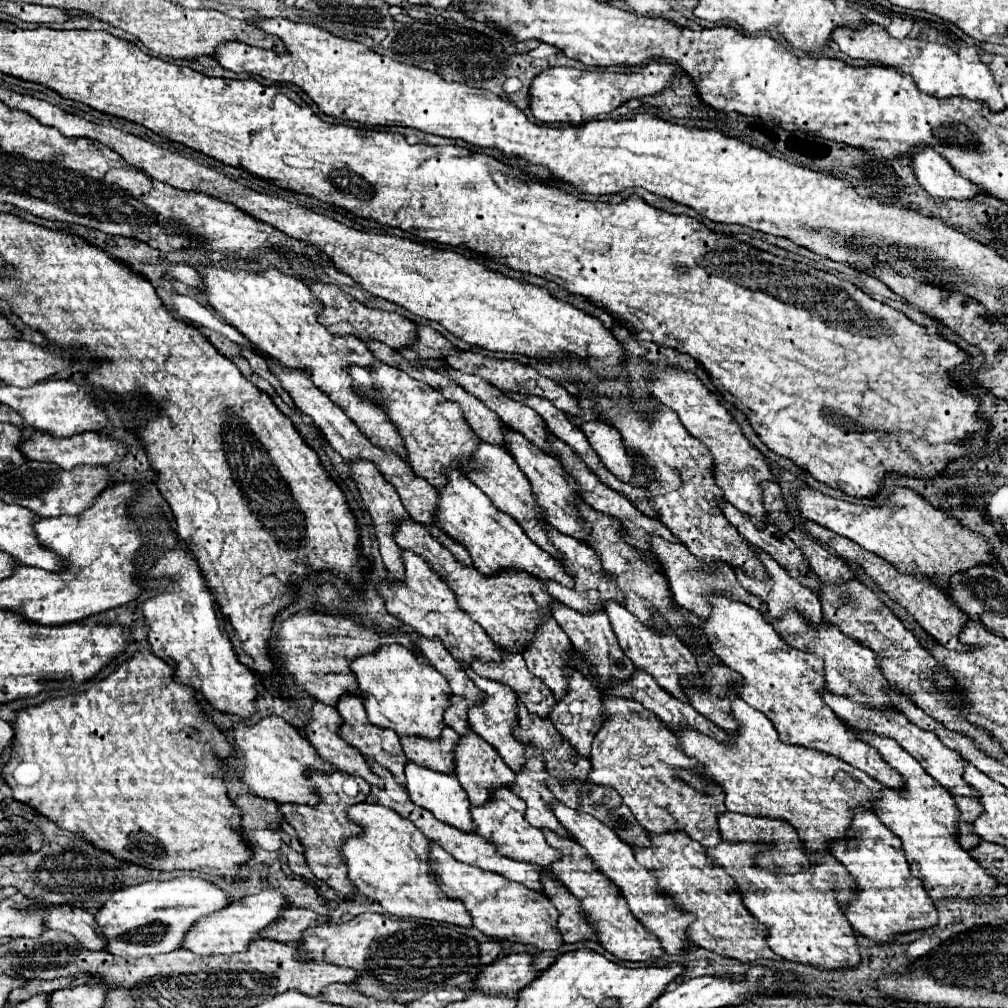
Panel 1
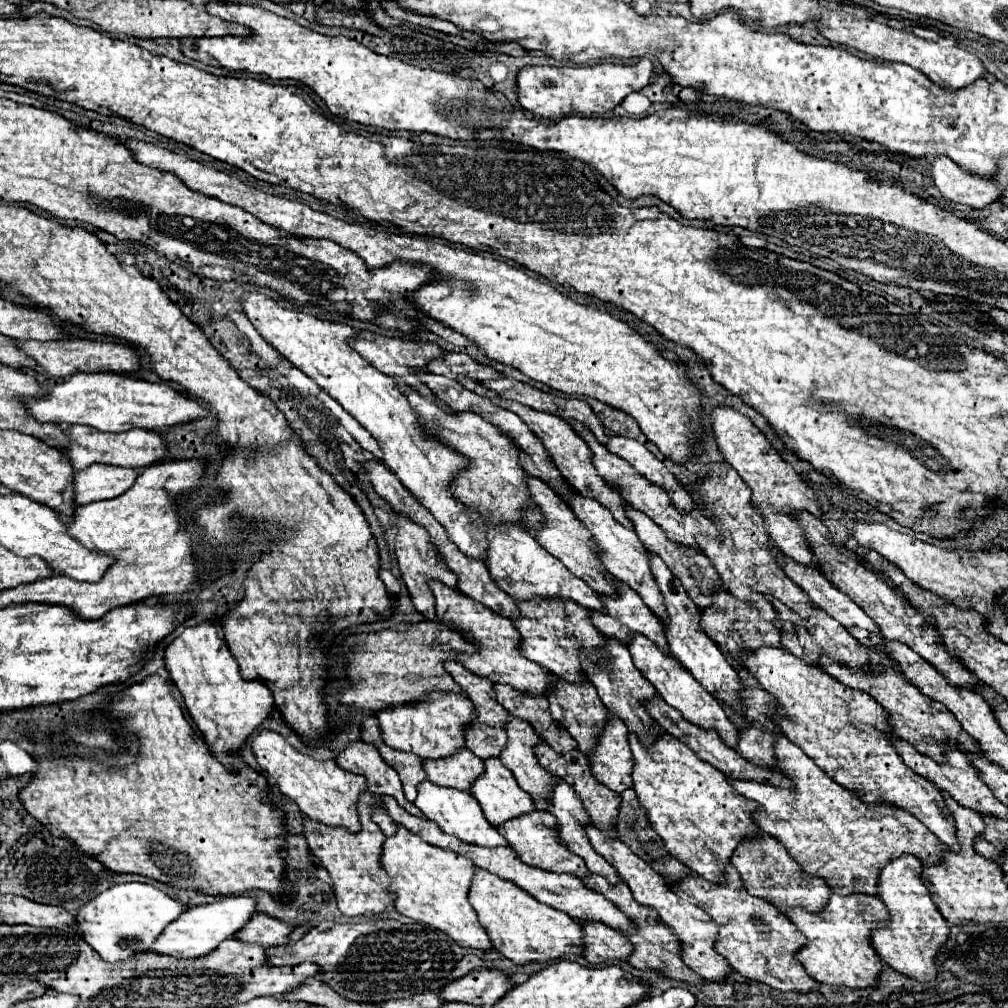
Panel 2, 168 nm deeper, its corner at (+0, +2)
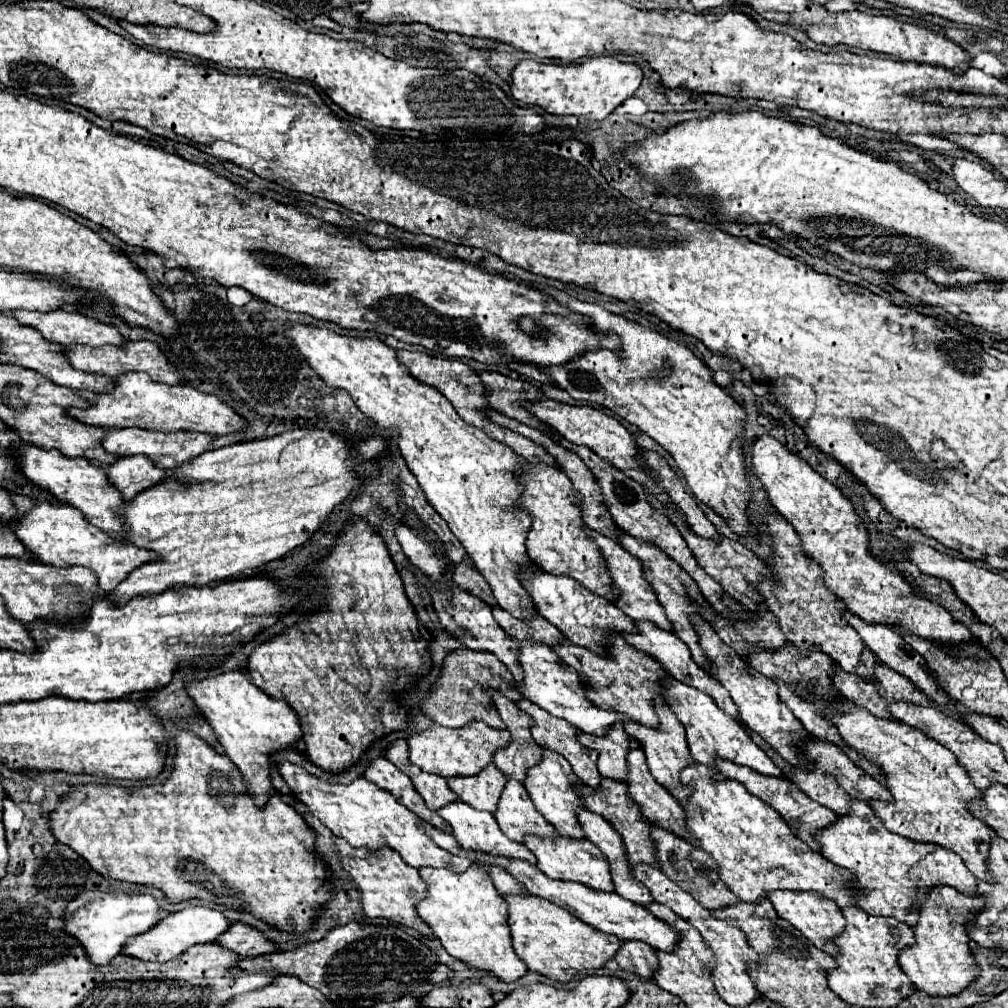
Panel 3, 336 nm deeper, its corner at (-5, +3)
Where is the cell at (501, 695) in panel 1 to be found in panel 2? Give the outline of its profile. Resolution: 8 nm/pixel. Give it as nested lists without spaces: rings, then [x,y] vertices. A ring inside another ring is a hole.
[[[510,719],[506,723],[508,743],[500,755],[500,761],[512,771],[518,785],[532,797],[538,811],[546,811],[548,797],[556,785],[556,779],[538,763],[534,747],[540,743],[540,737],[528,723],[522,719]]]

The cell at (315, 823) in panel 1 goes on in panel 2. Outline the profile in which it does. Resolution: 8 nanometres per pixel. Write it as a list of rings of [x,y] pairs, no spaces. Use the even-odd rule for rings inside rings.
[[[364,793],[364,801],[360,801],[362,831],[356,835],[338,827],[324,827],[310,819],[304,821],[304,835],[308,839],[310,851],[320,861],[320,865],[330,873],[334,881],[338,907],[348,917],[358,917],[358,915],[368,915],[368,913],[380,915],[394,905],[394,895],[388,891],[392,879],[380,865],[386,837],[380,831],[380,827],[370,819],[372,805],[374,805],[372,793]]]

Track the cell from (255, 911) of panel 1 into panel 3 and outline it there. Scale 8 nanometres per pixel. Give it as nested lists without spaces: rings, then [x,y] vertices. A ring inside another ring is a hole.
[[[193,904],[181,912],[165,916],[153,930],[129,940],[123,954],[129,954],[129,956],[141,958],[141,960],[167,962],[167,960],[179,958],[189,946],[215,942],[225,930],[229,930],[229,926],[231,926],[231,922],[225,918],[225,914],[221,910],[217,910],[213,906],[205,906],[205,904]]]

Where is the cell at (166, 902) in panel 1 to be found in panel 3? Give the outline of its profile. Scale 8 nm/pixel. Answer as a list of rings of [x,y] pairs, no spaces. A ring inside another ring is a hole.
[[[125,890],[85,892],[67,904],[65,930],[85,946],[91,962],[103,966],[123,952],[123,946],[129,942],[129,938],[151,930],[163,918],[163,912],[165,910],[161,910],[159,900],[151,894],[135,894]]]

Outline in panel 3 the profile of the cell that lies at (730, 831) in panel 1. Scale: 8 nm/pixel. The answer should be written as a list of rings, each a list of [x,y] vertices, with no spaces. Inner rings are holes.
[[[773,890],[773,894],[769,894],[769,900],[777,910],[777,914],[785,918],[791,926],[795,926],[805,938],[809,938],[811,944],[815,944],[819,950],[831,956],[837,954],[837,948],[833,946],[833,938],[843,932],[845,918],[841,916],[841,910],[833,900],[817,892],[797,892],[797,890]]]

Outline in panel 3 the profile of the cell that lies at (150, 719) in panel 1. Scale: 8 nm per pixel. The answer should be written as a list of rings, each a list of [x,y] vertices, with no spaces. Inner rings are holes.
[[[189,728],[175,732],[173,768],[165,782],[131,788],[125,796],[103,794],[101,784],[77,784],[49,814],[53,836],[81,854],[93,870],[109,880],[149,884],[165,892],[171,902],[191,898],[247,910],[285,932],[305,932],[319,906],[329,900],[331,886],[325,864],[315,856],[315,832],[281,798],[273,794],[265,806],[255,806],[245,794],[241,774],[233,762],[217,754]]]

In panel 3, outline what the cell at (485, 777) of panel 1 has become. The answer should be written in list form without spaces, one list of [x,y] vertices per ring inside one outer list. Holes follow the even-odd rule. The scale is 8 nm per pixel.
[[[507,778],[505,790],[497,802],[495,820],[503,834],[507,834],[515,842],[523,842],[525,834],[535,836],[553,836],[553,826],[541,816],[541,812],[533,806],[525,786],[513,778]]]

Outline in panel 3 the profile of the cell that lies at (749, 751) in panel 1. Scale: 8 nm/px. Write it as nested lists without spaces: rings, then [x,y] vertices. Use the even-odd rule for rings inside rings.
[[[849,798],[849,814],[837,816],[833,824],[821,828],[813,838],[827,860],[855,874],[853,892],[857,906],[875,916],[893,916],[909,926],[917,922],[917,906],[927,888],[949,884],[959,892],[973,894],[977,884],[977,878],[967,870],[957,854],[945,850],[945,846],[911,842],[905,836],[889,832],[867,802],[857,802],[855,798]]]

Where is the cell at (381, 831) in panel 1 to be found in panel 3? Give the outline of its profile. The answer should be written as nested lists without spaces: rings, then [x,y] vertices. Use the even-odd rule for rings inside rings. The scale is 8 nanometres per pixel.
[[[473,862],[465,872],[453,872],[449,868],[417,870],[421,874],[421,880],[427,884],[427,894],[415,910],[431,926],[431,930],[451,956],[467,962],[469,966],[489,970],[505,982],[513,982],[527,974],[527,968],[511,946],[505,912],[507,906],[499,898],[499,892],[495,890],[485,866]]]

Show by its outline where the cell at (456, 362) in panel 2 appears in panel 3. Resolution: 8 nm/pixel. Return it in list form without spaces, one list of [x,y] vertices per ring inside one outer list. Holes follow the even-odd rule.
[[[479,372],[479,378],[485,386],[483,398],[493,406],[495,410],[507,414],[509,418],[515,418],[523,424],[529,424],[533,428],[543,430],[543,422],[537,420],[537,416],[529,414],[519,402],[521,400],[537,400],[541,398],[539,390],[529,384],[527,380],[513,380],[509,376],[503,376],[499,372]]]

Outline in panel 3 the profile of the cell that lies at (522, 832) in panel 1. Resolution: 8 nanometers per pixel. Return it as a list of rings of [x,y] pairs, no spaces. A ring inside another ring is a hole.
[[[557,834],[555,838],[525,836],[523,844],[535,854],[537,868],[545,876],[557,878],[557,880],[581,882],[581,884],[585,884],[585,886],[589,886],[593,890],[603,890],[603,892],[611,892],[613,890],[609,866],[605,862],[605,858],[601,858],[601,852],[597,852],[597,846],[591,844],[589,840],[585,840],[585,838],[565,838],[565,836]]]

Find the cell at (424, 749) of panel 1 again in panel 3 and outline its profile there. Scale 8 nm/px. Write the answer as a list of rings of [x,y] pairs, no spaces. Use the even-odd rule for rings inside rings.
[[[485,766],[481,774],[473,774],[469,778],[447,778],[449,788],[459,796],[459,800],[467,802],[477,810],[495,812],[497,800],[505,786],[505,776],[493,766]]]

